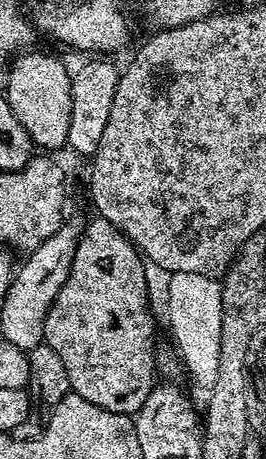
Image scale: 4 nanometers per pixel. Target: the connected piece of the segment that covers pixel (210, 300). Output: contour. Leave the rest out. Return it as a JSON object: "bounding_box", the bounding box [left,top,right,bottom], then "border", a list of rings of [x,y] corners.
{"bounding_box":[168,272,222,388],"border":[[[178,272],[168,282],[168,326],[176,341],[176,350],[184,360],[189,374],[198,385],[210,388],[218,380],[218,364],[222,348],[222,286],[217,279],[194,272]]]}

